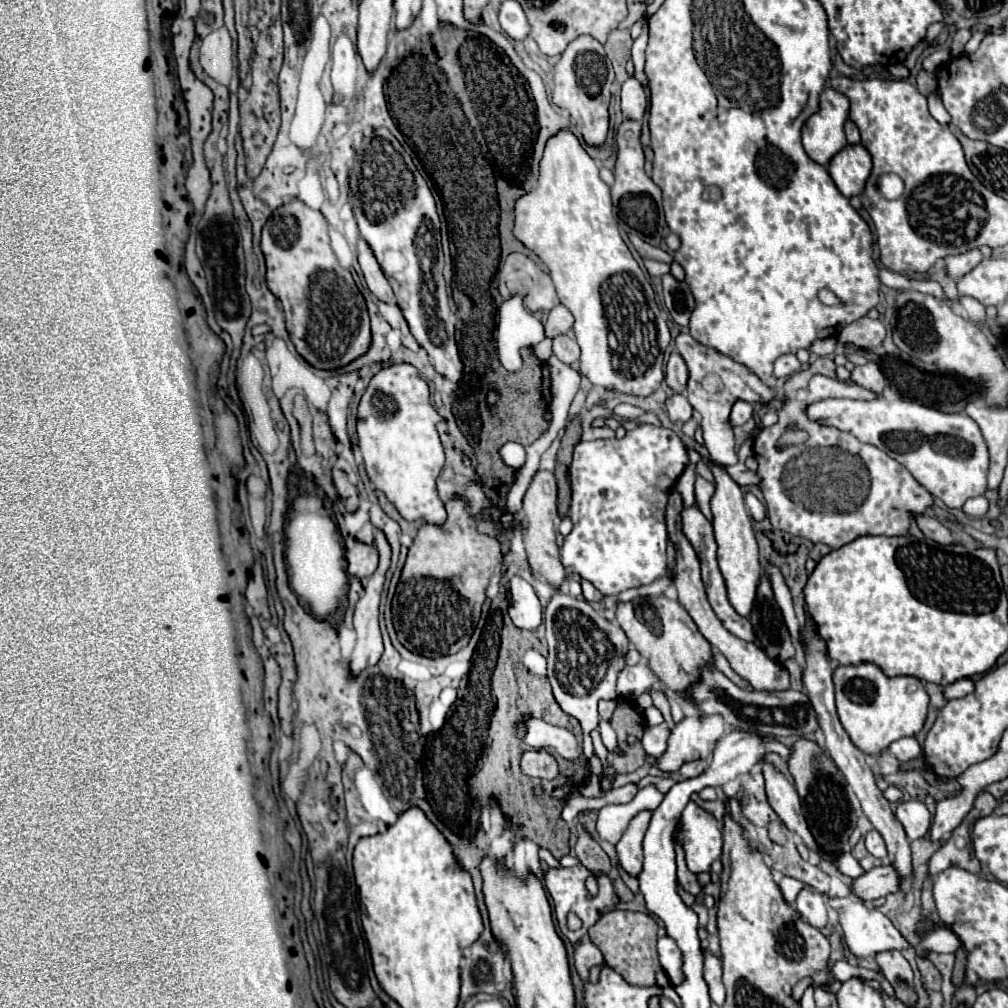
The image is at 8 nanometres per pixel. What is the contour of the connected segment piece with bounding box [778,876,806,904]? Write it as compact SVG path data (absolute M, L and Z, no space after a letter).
M786 876L786 878L782 878L782 880L778 882L778 886L780 886L780 890L782 890L784 900L786 900L788 904L794 904L794 900L796 900L798 892L800 892L806 884L802 884L802 882L800 882L800 880L796 880L796 878Z

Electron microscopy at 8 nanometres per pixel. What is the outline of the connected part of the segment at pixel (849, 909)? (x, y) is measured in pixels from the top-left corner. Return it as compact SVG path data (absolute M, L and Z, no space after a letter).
M846 896L846 898L828 898L830 906L838 912L838 920L844 930L844 944L856 958L874 958L880 952L886 950L906 950L910 948L910 942L900 934L900 930L894 928L894 924L876 908L872 908L868 902L856 898L856 896Z

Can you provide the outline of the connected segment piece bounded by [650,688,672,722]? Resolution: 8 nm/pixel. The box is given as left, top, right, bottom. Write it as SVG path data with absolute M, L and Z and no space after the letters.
M656 688L650 690L650 696L652 696L652 700L654 700L654 706L664 714L664 718L666 718L668 722L672 722L672 718L670 718L670 704L668 704L666 696L664 696L660 690L656 690Z

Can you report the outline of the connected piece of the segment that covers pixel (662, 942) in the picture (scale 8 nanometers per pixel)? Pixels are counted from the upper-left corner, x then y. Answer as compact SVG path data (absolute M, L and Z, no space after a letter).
M664 936L658 938L658 954L660 954L660 964L666 970L670 982L676 986L676 982L680 982L682 974L680 974L680 950L676 946L676 942L672 942L672 938Z

